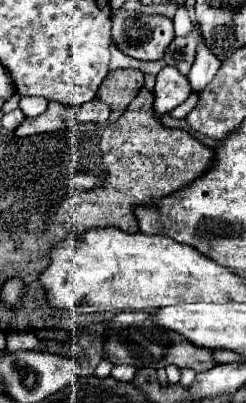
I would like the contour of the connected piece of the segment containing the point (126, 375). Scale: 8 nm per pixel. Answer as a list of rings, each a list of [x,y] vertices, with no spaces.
[[[114,366],[112,372],[110,372],[110,378],[118,380],[118,382],[130,382],[136,374],[136,368],[134,366]]]

